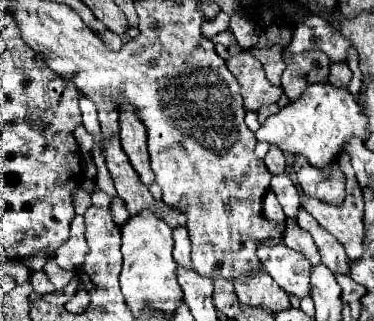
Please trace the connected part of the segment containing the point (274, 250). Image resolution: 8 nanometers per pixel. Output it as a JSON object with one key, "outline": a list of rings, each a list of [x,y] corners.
{"outline":[[[266,238],[258,242],[258,258],[284,292],[298,298],[310,294],[310,262],[298,250],[288,248],[278,238]]]}

